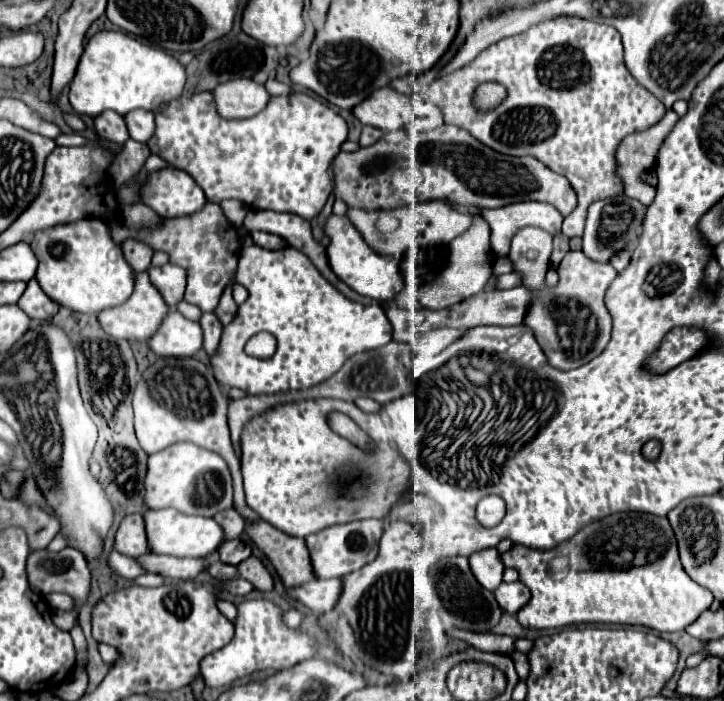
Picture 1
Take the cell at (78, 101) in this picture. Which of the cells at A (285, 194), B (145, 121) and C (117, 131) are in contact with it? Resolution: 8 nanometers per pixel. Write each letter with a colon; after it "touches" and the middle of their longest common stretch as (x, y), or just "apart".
A: touches (169, 102)
B: touches (139, 108)
C: touches (107, 110)

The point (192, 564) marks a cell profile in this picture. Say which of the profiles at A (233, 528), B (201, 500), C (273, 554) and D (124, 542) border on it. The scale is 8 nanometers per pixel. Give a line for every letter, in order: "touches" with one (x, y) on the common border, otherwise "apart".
A: apart
B: apart
C: apart
D: touches (142, 555)

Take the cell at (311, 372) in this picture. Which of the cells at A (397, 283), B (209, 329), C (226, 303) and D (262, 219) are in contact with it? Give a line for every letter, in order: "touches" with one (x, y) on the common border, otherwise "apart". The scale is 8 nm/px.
A: touches (403, 273)
B: touches (219, 343)
C: touches (233, 318)
D: touches (323, 275)

